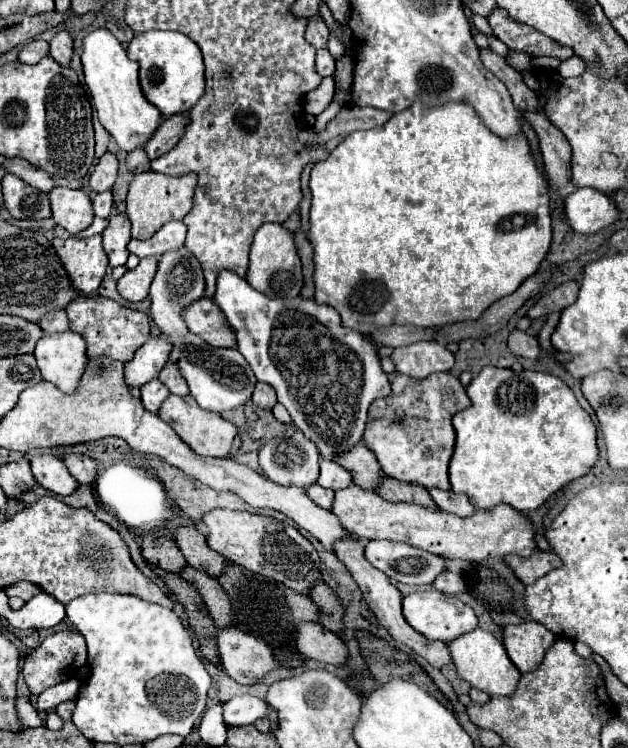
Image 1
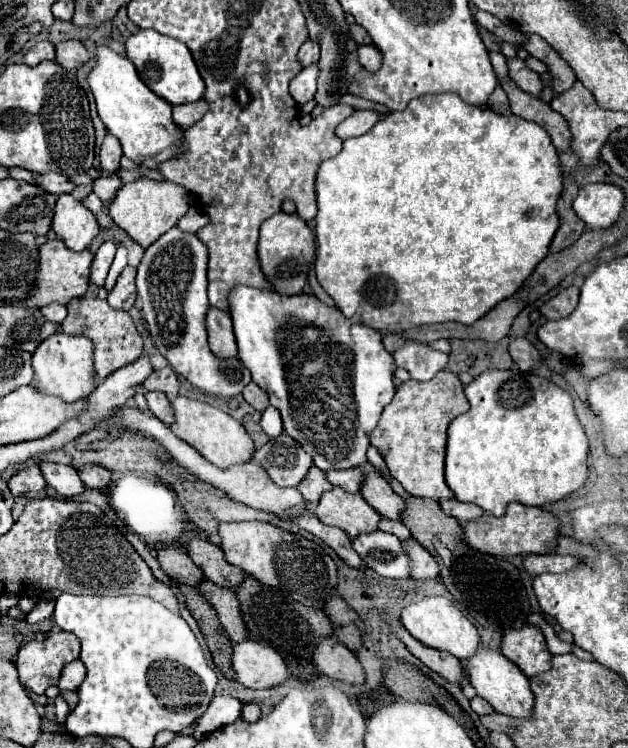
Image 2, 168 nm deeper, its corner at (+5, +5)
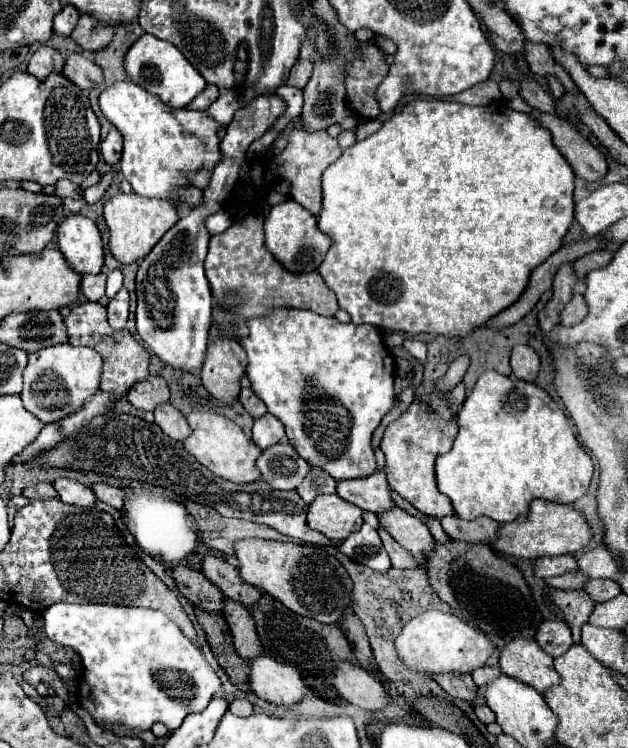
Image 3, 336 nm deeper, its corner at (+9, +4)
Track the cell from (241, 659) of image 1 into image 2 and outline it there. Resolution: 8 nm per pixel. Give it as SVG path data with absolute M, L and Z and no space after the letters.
M249 638L233 644L231 660L237 682L247 688L271 688L289 678L283 658L277 658L271 646Z

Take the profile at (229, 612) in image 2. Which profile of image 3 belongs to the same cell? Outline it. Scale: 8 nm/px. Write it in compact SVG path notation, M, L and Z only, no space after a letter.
M225 599L225 609L223 609L223 617L227 619L231 633L233 633L233 643L237 653L251 661L255 657L263 655L263 647L259 643L257 631L255 631L255 621L249 613L249 609L245 609L241 603Z

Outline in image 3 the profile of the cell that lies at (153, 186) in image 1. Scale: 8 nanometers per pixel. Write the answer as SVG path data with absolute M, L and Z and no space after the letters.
M119 193L105 203L105 223L111 231L109 251L123 265L135 263L143 259L177 221L177 207L167 199L149 199L137 193Z

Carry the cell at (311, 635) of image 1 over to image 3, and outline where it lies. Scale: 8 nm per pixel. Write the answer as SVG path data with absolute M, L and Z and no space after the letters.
M341 663L335 671L335 689L349 703L365 711L381 711L389 705L389 693L383 683L357 663Z

